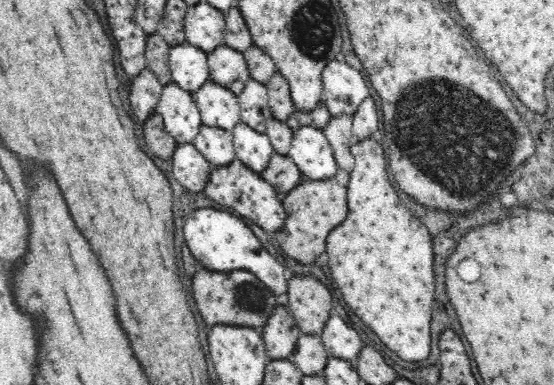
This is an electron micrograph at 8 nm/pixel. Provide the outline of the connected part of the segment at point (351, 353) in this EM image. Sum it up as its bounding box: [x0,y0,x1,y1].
[322,315,365,360]

